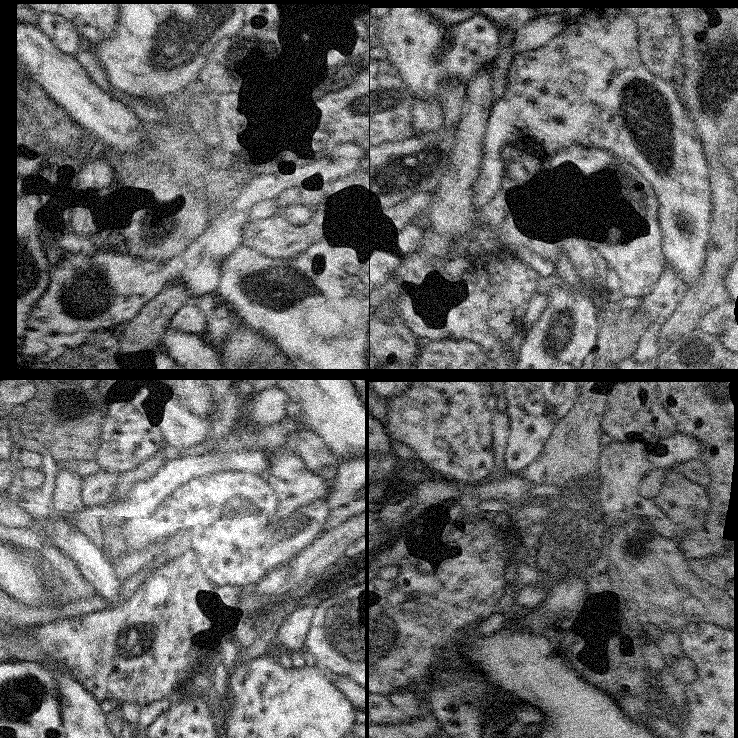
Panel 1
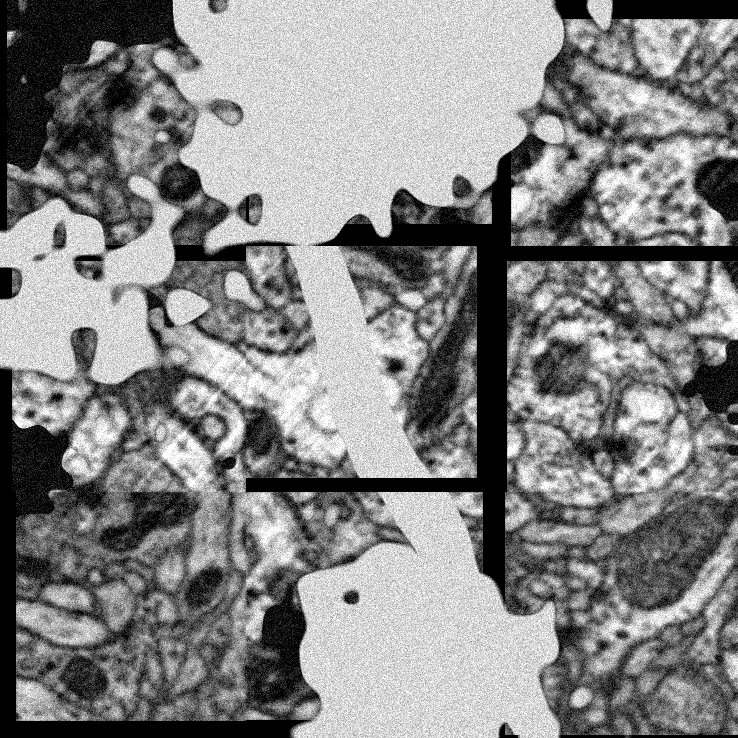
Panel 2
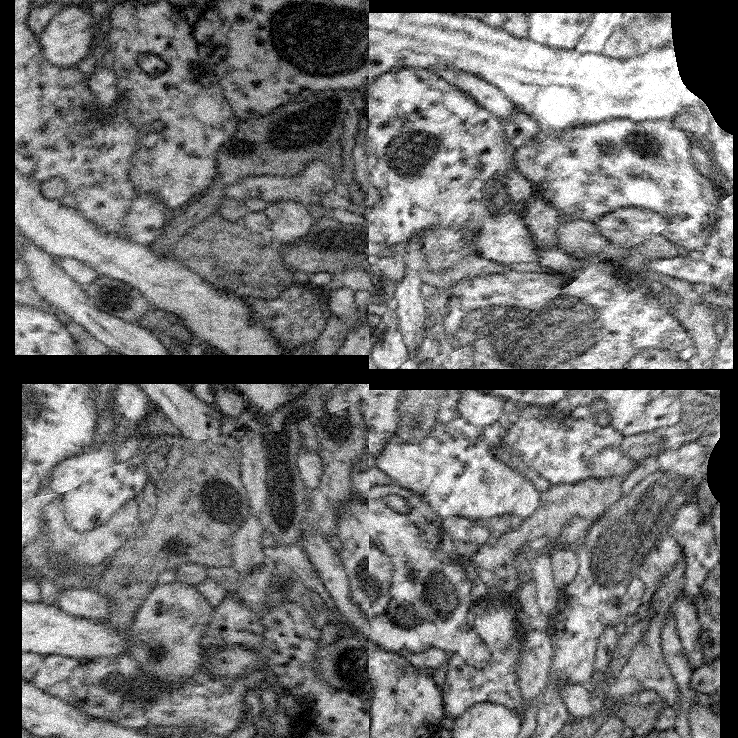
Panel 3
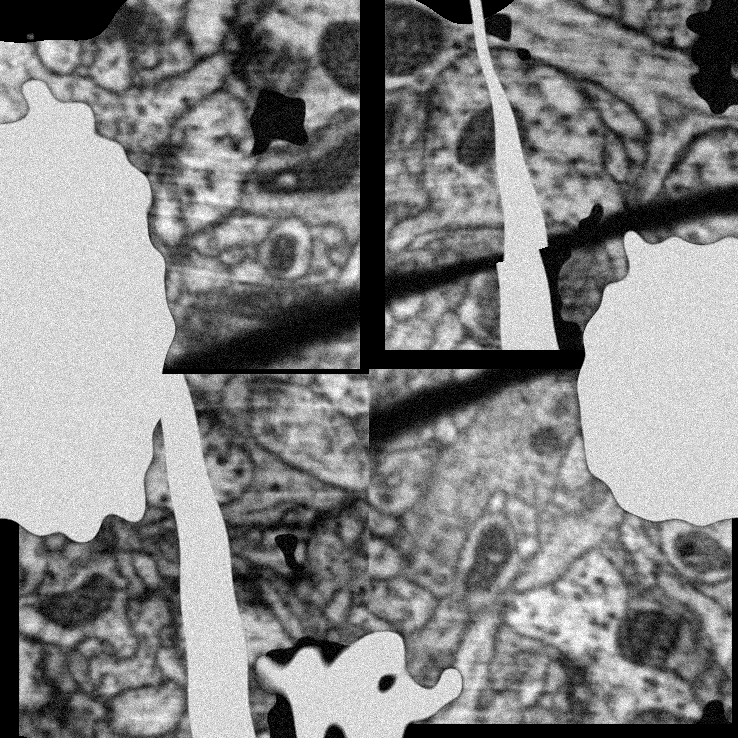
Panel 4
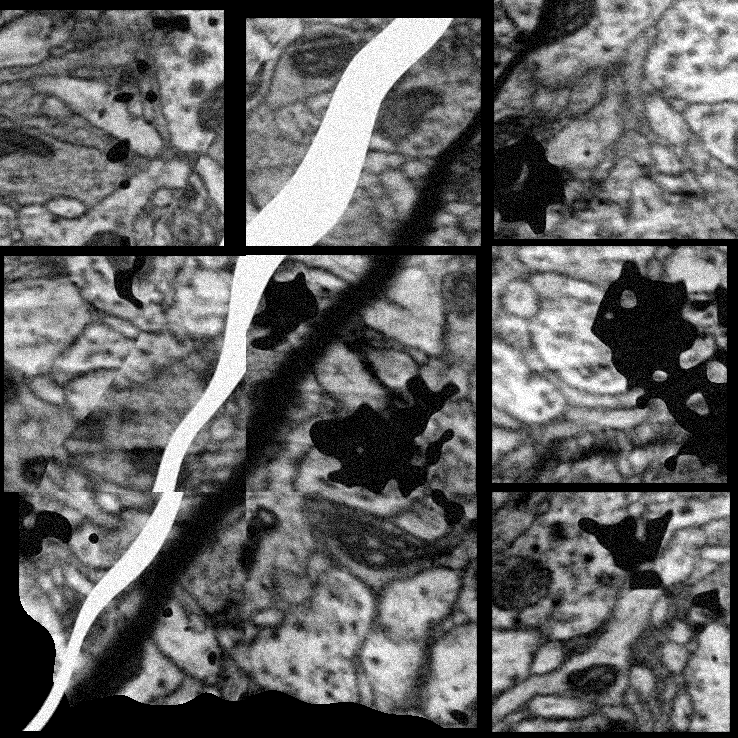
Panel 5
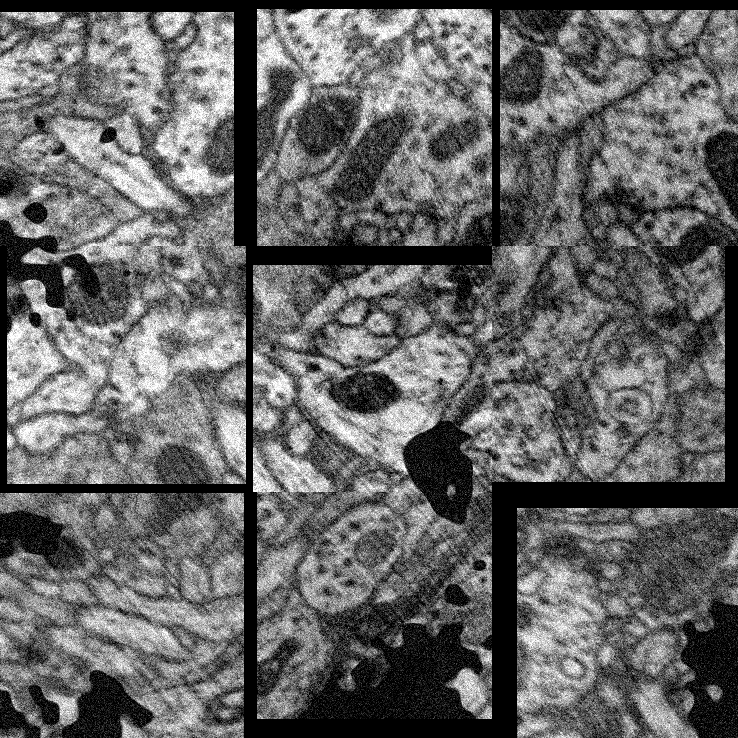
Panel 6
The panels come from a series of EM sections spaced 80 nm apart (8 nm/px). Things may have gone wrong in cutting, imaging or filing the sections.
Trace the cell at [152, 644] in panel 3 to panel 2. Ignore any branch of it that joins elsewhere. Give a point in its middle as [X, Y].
[116, 601]

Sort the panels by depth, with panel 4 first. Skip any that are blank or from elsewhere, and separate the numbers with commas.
4, 3, 2, 5, 6, 1

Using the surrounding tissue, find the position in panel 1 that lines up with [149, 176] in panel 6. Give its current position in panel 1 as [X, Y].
[82, 81]

